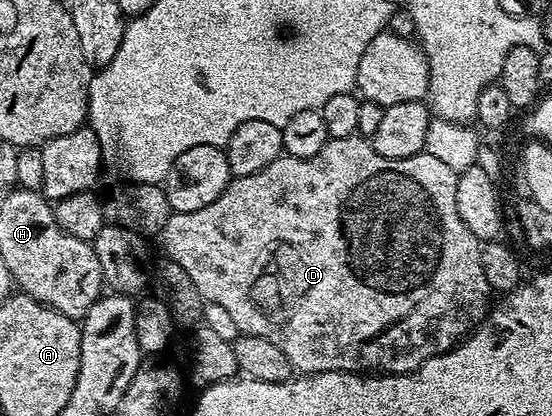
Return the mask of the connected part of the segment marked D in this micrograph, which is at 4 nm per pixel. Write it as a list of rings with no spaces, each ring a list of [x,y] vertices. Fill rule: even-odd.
[[[356,134],[346,140],[331,140],[311,158],[295,158],[281,155],[271,166],[263,166],[255,174],[233,176],[229,185],[215,198],[203,206],[203,210],[190,212],[172,211],[167,224],[160,232],[159,240],[165,243],[165,256],[179,262],[187,270],[191,282],[199,286],[202,301],[223,306],[235,321],[235,326],[246,336],[267,338],[283,350],[289,365],[298,373],[356,372],[358,374],[392,374],[403,376],[413,372],[423,362],[441,356],[457,347],[491,311],[489,296],[491,289],[487,274],[483,274],[482,242],[477,240],[459,216],[456,205],[456,184],[458,173],[439,162],[430,152],[423,151],[411,158],[392,160],[383,158],[366,137]]]

